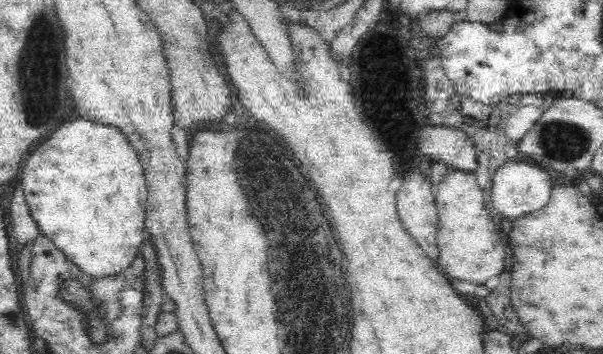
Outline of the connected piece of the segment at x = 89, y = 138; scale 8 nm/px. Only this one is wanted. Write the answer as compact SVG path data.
M91 119L63 123L41 147L37 147L27 157L20 168L20 178L27 205L40 233L49 237L89 277L116 274L139 255L148 191L138 154L130 145L128 137L117 127L95 123Z

